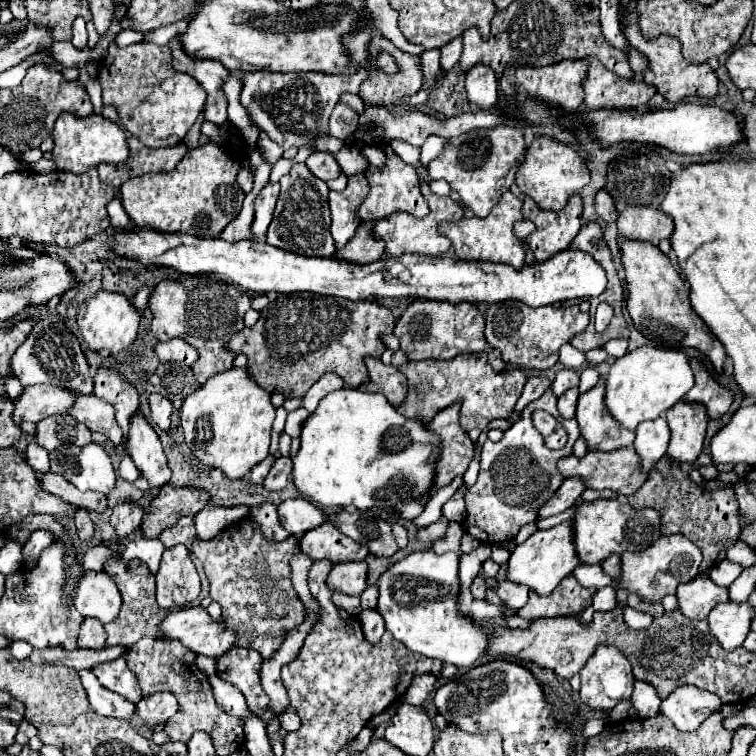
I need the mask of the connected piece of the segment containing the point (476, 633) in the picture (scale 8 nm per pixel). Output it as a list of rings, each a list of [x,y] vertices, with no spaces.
[[[432,550],[412,552],[382,572],[376,584],[380,592],[376,610],[380,610],[386,630],[408,650],[458,668],[470,668],[484,654],[486,632],[472,620],[456,614],[458,554],[436,556]]]

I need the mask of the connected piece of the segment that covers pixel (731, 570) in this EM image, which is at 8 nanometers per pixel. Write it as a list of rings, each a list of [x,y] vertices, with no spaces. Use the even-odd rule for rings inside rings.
[[[722,560],[718,564],[712,566],[710,570],[710,580],[718,586],[730,586],[740,574],[742,574],[742,566],[740,564],[734,564],[730,560]]]

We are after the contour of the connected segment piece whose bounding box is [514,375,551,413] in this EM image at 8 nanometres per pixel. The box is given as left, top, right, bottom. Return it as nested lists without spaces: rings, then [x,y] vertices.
[[[537,375],[529,377],[514,407],[514,413],[520,413],[532,400],[537,400],[550,385],[551,382],[544,376]]]

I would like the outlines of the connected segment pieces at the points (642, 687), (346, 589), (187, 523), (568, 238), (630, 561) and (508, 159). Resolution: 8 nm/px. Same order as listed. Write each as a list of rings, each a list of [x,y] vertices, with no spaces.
[[[636,680],[634,692],[632,692],[632,708],[638,710],[640,718],[648,718],[652,714],[660,712],[660,698],[656,694],[656,688],[648,688],[646,682]]]
[[[366,562],[334,564],[328,578],[326,578],[326,586],[332,592],[360,596],[366,588],[366,570],[368,570]]]
[[[184,516],[184,518],[180,518],[172,528],[162,530],[162,534],[158,536],[158,540],[160,540],[164,546],[186,544],[186,548],[190,550],[192,542],[196,540],[196,530],[194,530],[192,516]]]
[[[526,196],[522,206],[524,218],[536,224],[536,232],[526,238],[526,244],[534,252],[536,262],[544,262],[552,258],[556,252],[562,252],[570,246],[574,236],[582,226],[582,198],[572,196],[564,210],[548,212],[538,208],[538,204]]]
[[[660,536],[648,550],[622,554],[620,564],[620,576],[614,578],[612,588],[614,590],[626,590],[634,592],[640,600],[648,604],[662,604],[662,598],[666,594],[676,594],[678,584],[692,580],[698,574],[698,566],[702,560],[700,550],[684,536]]]
[[[498,126],[492,130],[470,130],[458,138],[446,142],[444,152],[428,164],[430,178],[446,180],[450,188],[460,196],[462,204],[478,218],[484,218],[492,206],[504,194],[526,158],[524,136],[510,126]]]

